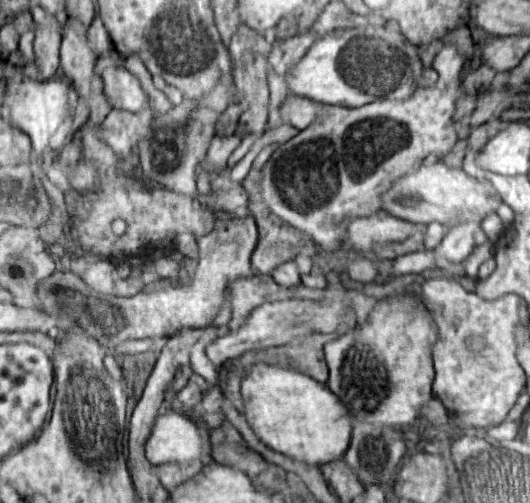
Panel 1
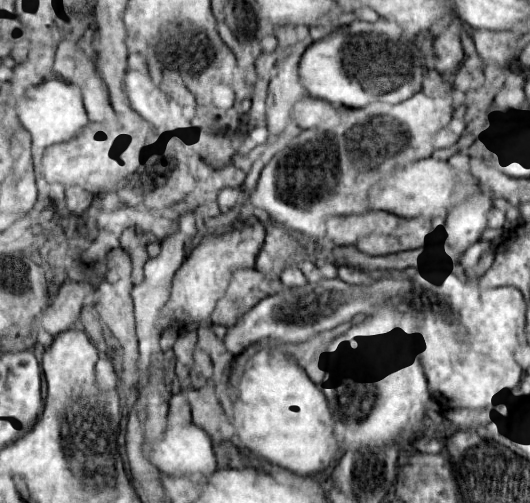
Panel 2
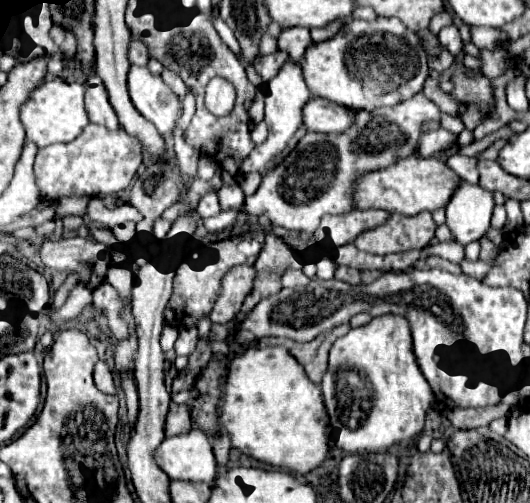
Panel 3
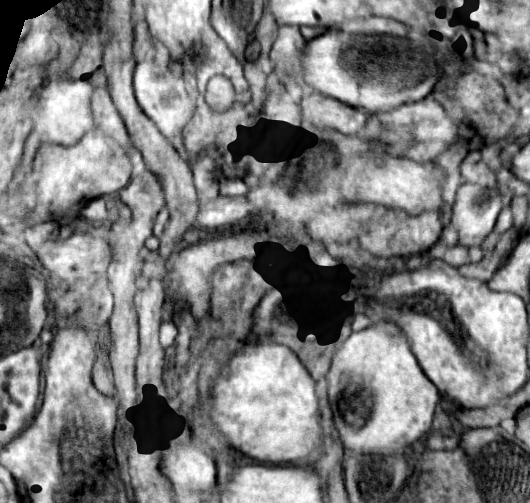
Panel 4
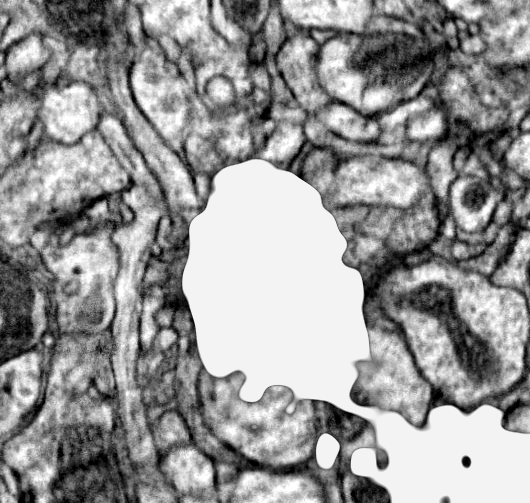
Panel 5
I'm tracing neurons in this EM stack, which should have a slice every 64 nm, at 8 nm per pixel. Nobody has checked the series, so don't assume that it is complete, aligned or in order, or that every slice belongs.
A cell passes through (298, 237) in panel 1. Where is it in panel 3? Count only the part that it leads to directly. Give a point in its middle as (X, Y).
(276, 258)

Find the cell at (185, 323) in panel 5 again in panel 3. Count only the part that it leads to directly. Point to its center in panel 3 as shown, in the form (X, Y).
(186, 344)

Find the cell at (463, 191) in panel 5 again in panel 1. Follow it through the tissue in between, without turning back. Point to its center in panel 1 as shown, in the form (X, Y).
(459, 244)

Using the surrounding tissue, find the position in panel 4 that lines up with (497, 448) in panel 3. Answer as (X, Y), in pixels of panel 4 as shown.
(509, 447)

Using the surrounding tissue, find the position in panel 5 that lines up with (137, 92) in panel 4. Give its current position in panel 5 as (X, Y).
(134, 93)

